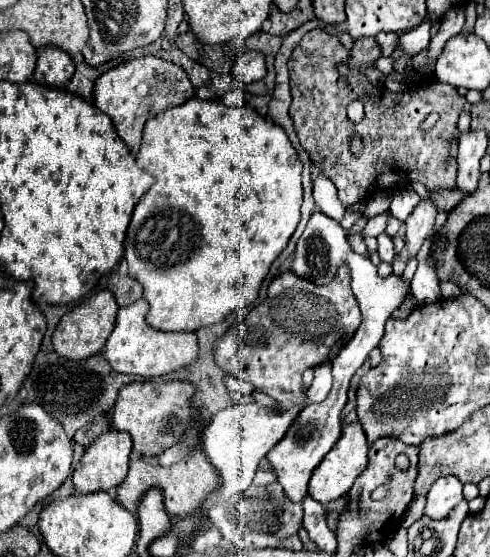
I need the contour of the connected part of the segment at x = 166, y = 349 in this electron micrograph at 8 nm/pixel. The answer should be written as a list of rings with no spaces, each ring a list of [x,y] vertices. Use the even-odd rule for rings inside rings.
[[[141,298],[129,306],[123,306],[117,314],[115,328],[105,344],[105,358],[113,370],[121,374],[137,374],[143,378],[163,376],[191,364],[197,358],[197,336],[193,332],[157,332],[145,322],[147,302]]]

